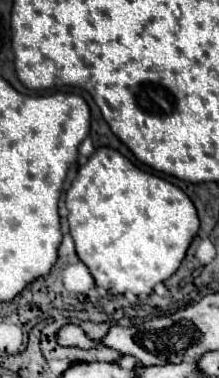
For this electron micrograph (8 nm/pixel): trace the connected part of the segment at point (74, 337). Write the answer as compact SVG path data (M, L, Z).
M78 325L62 327L60 333L58 333L58 343L60 345L76 345L76 347L82 347L82 349L94 347L94 341L90 341Z

